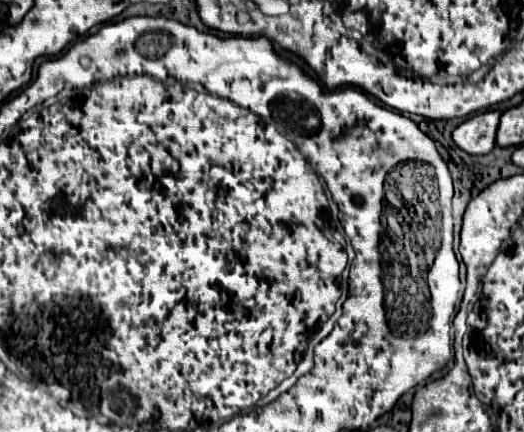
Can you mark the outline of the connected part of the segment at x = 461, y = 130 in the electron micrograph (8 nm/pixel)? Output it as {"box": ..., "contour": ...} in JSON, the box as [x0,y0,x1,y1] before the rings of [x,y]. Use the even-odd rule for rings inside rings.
{"box":[453,111,501,155],"contour":[[[485,111],[469,117],[453,131],[453,141],[469,155],[485,155],[495,147],[501,111]]]}

